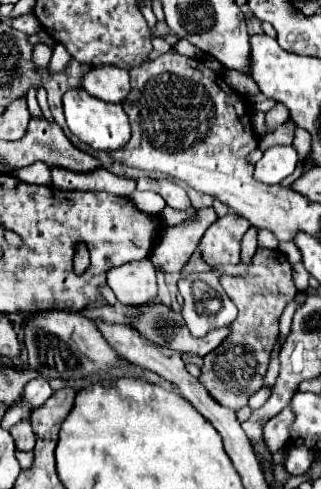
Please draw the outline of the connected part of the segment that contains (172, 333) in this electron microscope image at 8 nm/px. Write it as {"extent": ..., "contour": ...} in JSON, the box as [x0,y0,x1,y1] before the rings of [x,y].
{"extent":[130,302,228,356],"contour":[[[154,302],[152,306],[150,304],[142,304],[142,306],[138,306],[136,312],[130,312],[130,326],[134,330],[140,330],[140,334],[144,338],[148,338],[150,342],[154,342],[158,346],[166,346],[170,350],[180,350],[180,354],[190,352],[190,354],[198,354],[198,356],[206,356],[216,346],[220,346],[220,342],[228,336],[228,328],[220,328],[220,330],[212,330],[204,338],[194,338],[190,334],[190,330],[186,328],[186,324],[182,322],[182,314],[174,312],[172,308],[162,306],[160,302]]]}

